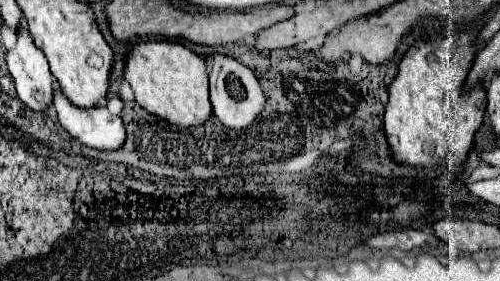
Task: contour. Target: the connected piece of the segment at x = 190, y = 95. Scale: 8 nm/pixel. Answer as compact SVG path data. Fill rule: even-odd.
M147 41L133 45L125 67L125 81L131 85L135 101L147 113L165 119L175 127L199 127L211 117L213 109L209 101L209 77L205 61L179 43Z

